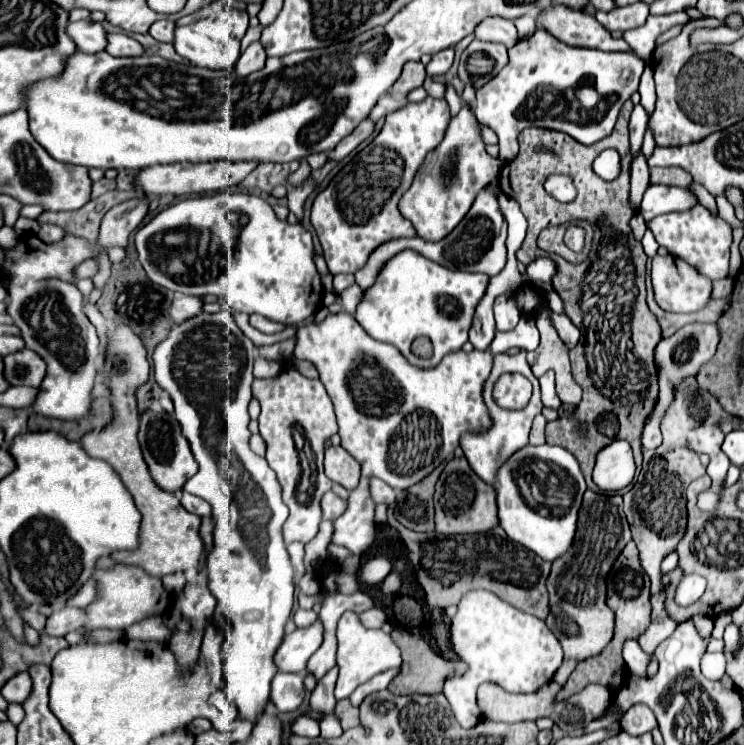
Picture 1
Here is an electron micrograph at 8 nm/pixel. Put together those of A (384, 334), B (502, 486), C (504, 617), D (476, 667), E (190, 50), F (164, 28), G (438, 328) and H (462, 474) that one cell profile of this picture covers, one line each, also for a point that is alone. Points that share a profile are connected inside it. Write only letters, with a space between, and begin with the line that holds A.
A G
B
C D
E
F
H

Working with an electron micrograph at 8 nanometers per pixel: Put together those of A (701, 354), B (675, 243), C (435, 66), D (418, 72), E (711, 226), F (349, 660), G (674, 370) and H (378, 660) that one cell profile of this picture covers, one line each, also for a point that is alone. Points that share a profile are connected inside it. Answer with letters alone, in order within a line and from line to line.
A G
B E
C
D
F H

